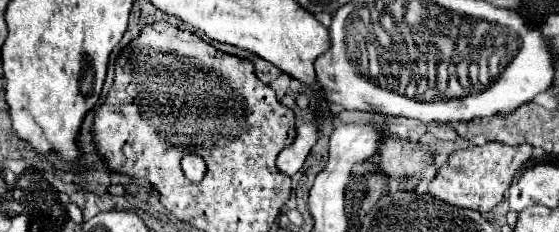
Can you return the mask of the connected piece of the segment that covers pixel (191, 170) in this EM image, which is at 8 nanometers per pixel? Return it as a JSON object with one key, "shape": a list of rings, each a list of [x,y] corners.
{"shape":[[[185,154],[181,160],[181,168],[189,182],[199,184],[205,175],[207,166],[199,154]]]}

